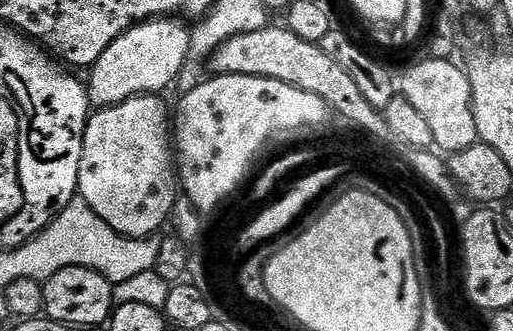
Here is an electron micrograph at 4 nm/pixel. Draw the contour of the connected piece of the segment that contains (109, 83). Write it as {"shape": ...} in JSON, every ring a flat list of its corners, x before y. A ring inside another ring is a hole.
{"shape":[[156,17,136,23,124,35,117,37,117,41,113,41,113,45,109,45,109,49,101,53,95,66,90,68,91,83,89,79,86,88,88,95,91,96,92,104,99,109,113,107,135,96,163,93,170,83,174,84,183,72,184,65,187,64,191,48,191,27,183,24,182,21,184,22,179,17]]}

